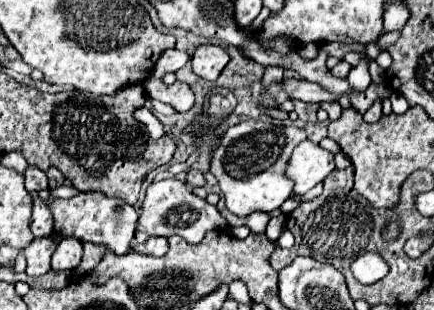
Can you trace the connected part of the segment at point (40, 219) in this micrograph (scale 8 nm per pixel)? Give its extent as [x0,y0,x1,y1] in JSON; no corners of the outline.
[32,197,54,237]

